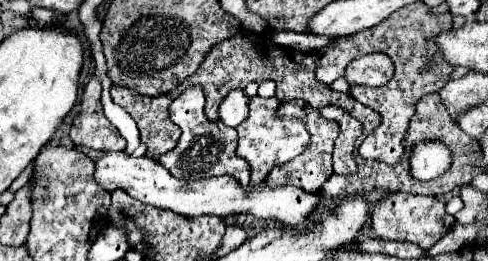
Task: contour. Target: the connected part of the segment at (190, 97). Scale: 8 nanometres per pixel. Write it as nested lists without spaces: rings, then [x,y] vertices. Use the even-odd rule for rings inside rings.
[[[199,86],[187,88],[173,104],[171,104],[171,120],[181,126],[181,138],[177,146],[171,152],[165,152],[159,156],[159,164],[165,164],[165,168],[175,176],[175,178],[191,178],[191,180],[201,180],[201,178],[211,178],[211,176],[223,176],[229,174],[233,176],[243,188],[249,186],[249,168],[243,158],[235,154],[237,150],[237,132],[235,128],[225,126],[223,122],[209,122],[205,112],[205,94]]]

